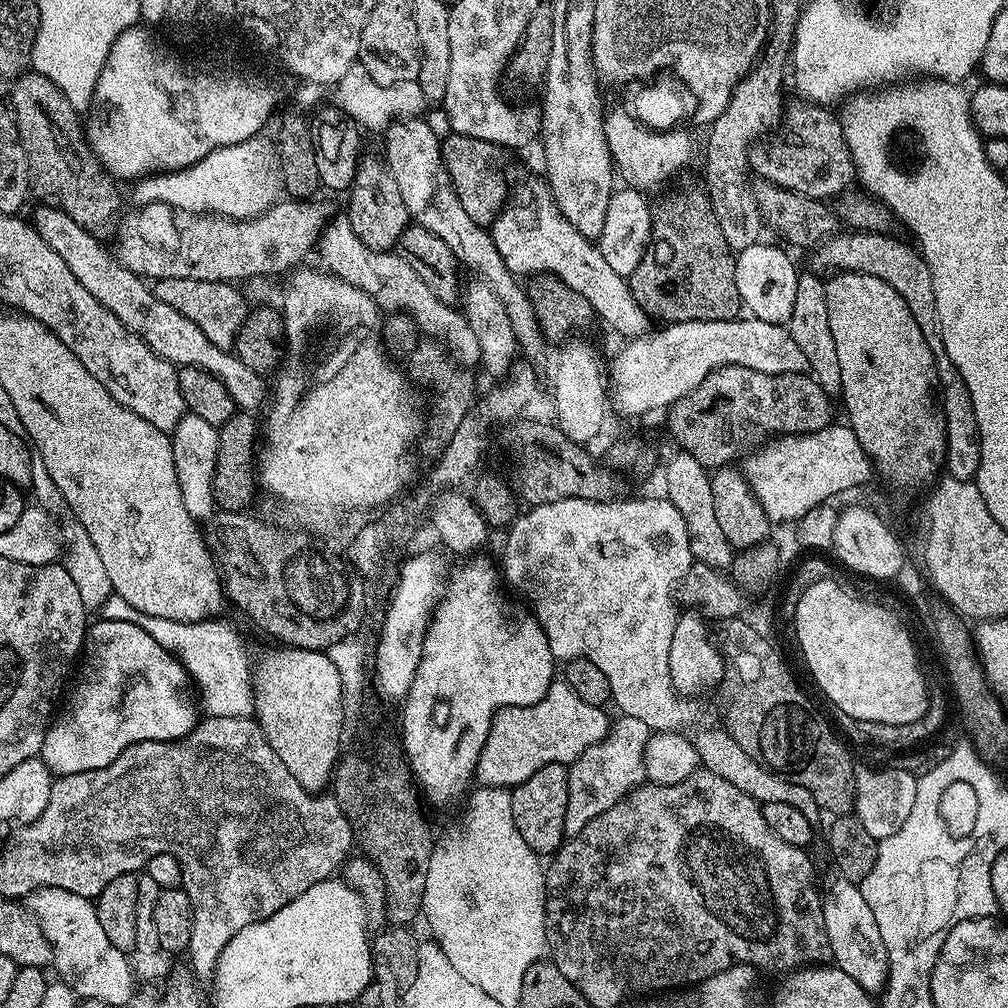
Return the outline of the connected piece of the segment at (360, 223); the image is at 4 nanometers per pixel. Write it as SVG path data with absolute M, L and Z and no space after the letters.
M361 155L354 182L347 193L349 196L346 219L350 222L354 234L358 234L358 238L362 238L362 242L370 246L370 250L387 252L399 245L401 234L408 229L410 217L406 202L402 202L402 194L398 191L398 182L394 182L381 157L376 156Z

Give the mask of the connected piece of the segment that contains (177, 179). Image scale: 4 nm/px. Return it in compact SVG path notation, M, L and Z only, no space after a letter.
M252 136L246 142L214 150L188 168L149 174L135 181L134 188L135 203L140 206L168 204L184 214L215 214L229 216L231 220L251 220L277 203L282 181L274 161L273 145L271 148L264 138Z

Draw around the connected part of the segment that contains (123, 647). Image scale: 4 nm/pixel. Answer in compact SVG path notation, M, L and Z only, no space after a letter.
M97 618L93 624L91 621L84 633L82 663L79 668L80 681L77 682L64 713L62 708L53 719L40 747L39 759L57 777L110 766L110 762L114 762L114 758L118 758L122 750L138 742L181 740L198 723L198 704L194 699L194 685L187 670L171 652L162 650L162 646L158 646L158 642L154 642L154 638L150 638L150 634L142 630L142 626L134 626L134 622L103 618Z

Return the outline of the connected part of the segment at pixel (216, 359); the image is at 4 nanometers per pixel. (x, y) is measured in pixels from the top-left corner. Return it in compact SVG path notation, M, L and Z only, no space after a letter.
M40 204L36 207L32 224L39 236L73 271L74 278L111 310L135 336L145 340L150 350L180 368L201 368L214 374L214 378L218 378L222 386L226 386L237 409L256 408L263 400L265 403L265 377L261 373L250 370L250 366L246 366L246 362L239 360L231 351L214 346L214 342L210 342L194 322L158 299L147 281L122 266L115 255L102 246L95 233L83 229L56 206Z

